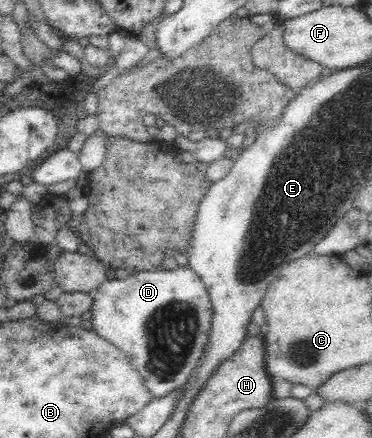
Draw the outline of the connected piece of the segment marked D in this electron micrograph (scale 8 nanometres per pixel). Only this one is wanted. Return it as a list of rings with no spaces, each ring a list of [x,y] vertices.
[[[188,266],[175,271],[152,270],[131,273],[126,279],[106,279],[91,293],[91,325],[99,337],[121,350],[144,379],[147,389],[157,397],[184,387],[198,366],[210,340],[213,306],[206,285]]]

